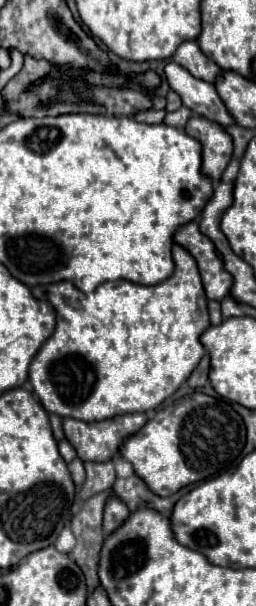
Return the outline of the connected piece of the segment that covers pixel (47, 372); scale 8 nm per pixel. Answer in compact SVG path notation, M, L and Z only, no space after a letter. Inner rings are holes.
M180 244L172 246L172 256L176 262L174 274L156 286L136 286L128 280L116 280L104 282L90 296L70 290L70 282L32 288L34 296L46 296L58 314L54 334L42 344L30 366L30 382L32 386L36 384L36 394L48 412L84 422L98 422L128 412L148 412L170 398L192 374L204 356L200 336L210 326L208 298L194 256Z

